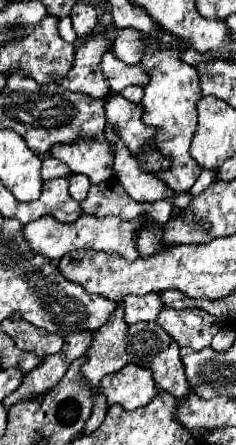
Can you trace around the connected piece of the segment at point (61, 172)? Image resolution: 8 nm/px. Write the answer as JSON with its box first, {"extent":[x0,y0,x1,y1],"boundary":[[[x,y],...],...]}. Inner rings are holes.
{"extent":[41,155,69,179],"boundary":[[[47,155],[43,157],[43,165],[41,165],[41,177],[43,179],[53,179],[53,177],[67,177],[69,169],[65,167],[65,163],[61,163],[59,159]]]}

